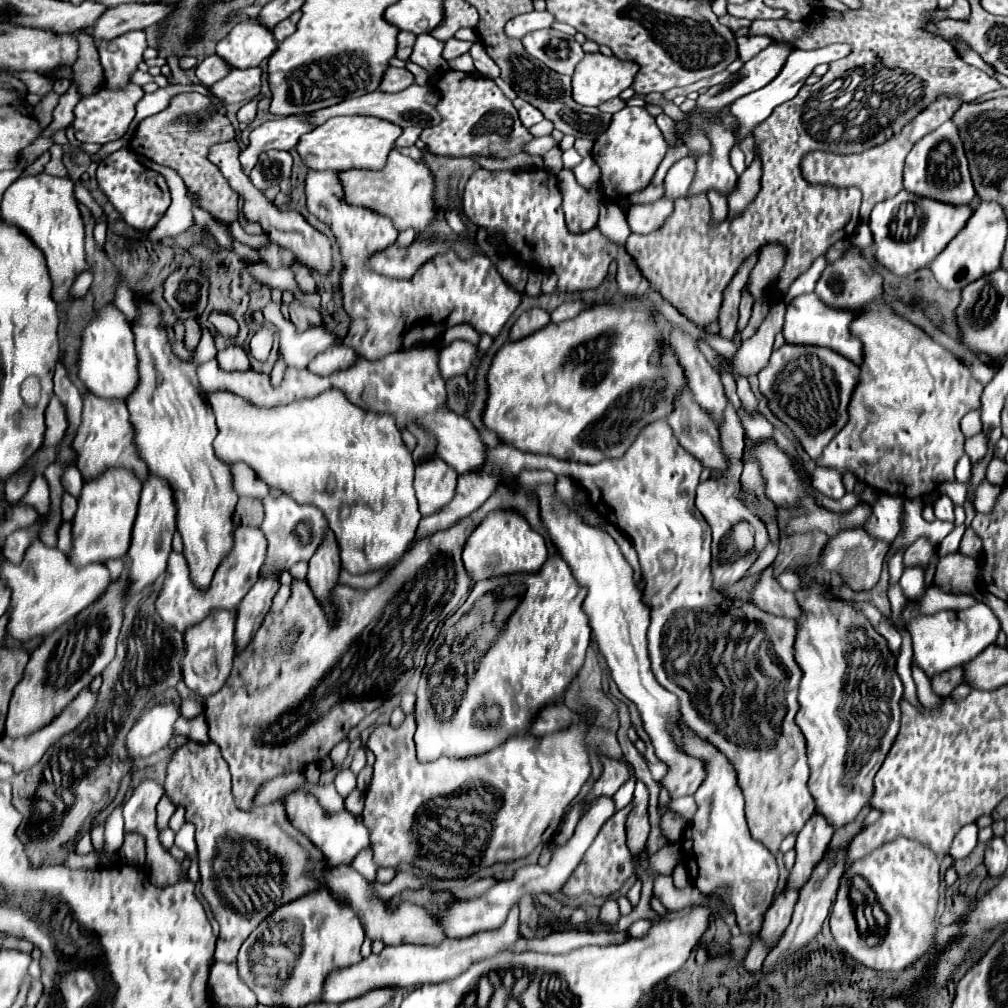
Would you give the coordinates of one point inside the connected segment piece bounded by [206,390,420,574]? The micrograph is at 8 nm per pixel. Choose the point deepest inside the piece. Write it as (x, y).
(353, 464)

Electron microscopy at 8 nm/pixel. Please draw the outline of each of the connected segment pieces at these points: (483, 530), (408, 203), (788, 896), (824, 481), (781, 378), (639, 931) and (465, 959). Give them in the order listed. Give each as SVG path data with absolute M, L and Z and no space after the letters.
M514 510L490 512L480 526L470 534L464 548L464 566L474 582L484 578L494 578L512 572L538 572L548 558L548 548L544 538L530 528L530 524Z
M396 148L388 154L388 162L382 170L348 170L338 174L338 178L344 190L344 200L348 204L388 216L400 232L406 228L422 232L436 216L436 206L432 200L434 178L430 170L424 166L424 162L416 162L400 154Z
M784 888L776 896L774 904L770 906L770 910L764 918L764 926L762 926L762 932L758 938L768 940L768 942L776 942L784 934L784 930L788 928L788 922L792 920L792 912L798 902L798 894L800 894L798 888Z
M818 466L814 470L812 486L832 500L840 500L846 494L844 484L842 484L842 474L832 468L824 468L824 466Z
M784 344L772 352L768 364L758 372L758 380L760 392L768 398L770 410L794 432L806 454L816 462L830 438L846 426L850 396L854 394L860 376L858 366L852 366L834 350L822 346Z
M638 920L638 922L634 922L634 924L626 930L628 938L640 938L640 936L644 936L644 934L648 932L648 926L650 926L650 924L652 924L650 920Z
M514 905L508 912L508 918L498 930L494 932L480 932L468 938L446 938L438 946L390 946L384 948L378 956L370 954L360 962L360 966L352 966L352 970L338 970L328 978L328 986L324 986L324 1002L330 1004L342 1004L346 1000L358 998L370 990L376 988L414 988L426 982L442 982L452 980L460 976L464 970L470 968L470 964L486 960L494 954L500 954L502 950L510 950L512 944L520 938L518 934L518 906Z

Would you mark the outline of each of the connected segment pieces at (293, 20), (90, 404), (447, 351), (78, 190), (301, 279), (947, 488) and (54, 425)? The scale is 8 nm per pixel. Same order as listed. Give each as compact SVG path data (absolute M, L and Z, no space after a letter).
M294 12L290 18L286 18L286 20L278 22L278 26L274 28L274 36L276 36L276 40L278 40L278 42L282 42L284 38L288 38L288 36L296 30L298 20L300 20L300 12Z
M90 392L86 394L82 424L76 432L74 450L78 452L78 470L84 476L84 480L92 480L112 466L130 468L130 470L136 472L138 478L148 476L148 466L136 454L138 448L136 448L136 442L134 442L134 428L132 428L126 404L122 400L102 400L102 398L96 398Z
M456 340L450 346L440 348L438 364L440 364L440 372L446 380L454 378L454 376L466 376L472 366L474 368L478 366L478 348L468 342Z
M81 180L74 182L74 196L78 203L84 205L85 203L93 203L93 197L90 191L82 185Z
M298 260L292 264L292 272L296 270L296 274L294 274L294 280L298 282L298 288L302 290L302 292L308 292L308 290L316 290L316 286L314 286L314 278L312 278L312 274L310 274L310 270L306 268L306 266L302 266L302 268L298 268L298 266L302 266Z
M956 480L944 482L944 484L940 486L940 490L942 490L942 494L946 494L946 496L948 496L954 504L958 504L958 506L962 506L964 500L966 500L966 484L960 484L960 482L956 482Z
M52 396L52 404L46 408L46 440L44 446L52 446L52 442L60 442L68 430L68 416L64 404Z

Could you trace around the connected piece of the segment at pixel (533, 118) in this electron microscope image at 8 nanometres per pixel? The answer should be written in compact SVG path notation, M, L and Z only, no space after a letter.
M516 98L516 100L514 100L514 108L518 110L520 120L522 120L522 124L524 124L526 128L530 128L530 126L534 126L534 124L538 124L538 122L544 120L544 116L540 114L540 110L536 110L532 104L524 102L522 98Z

